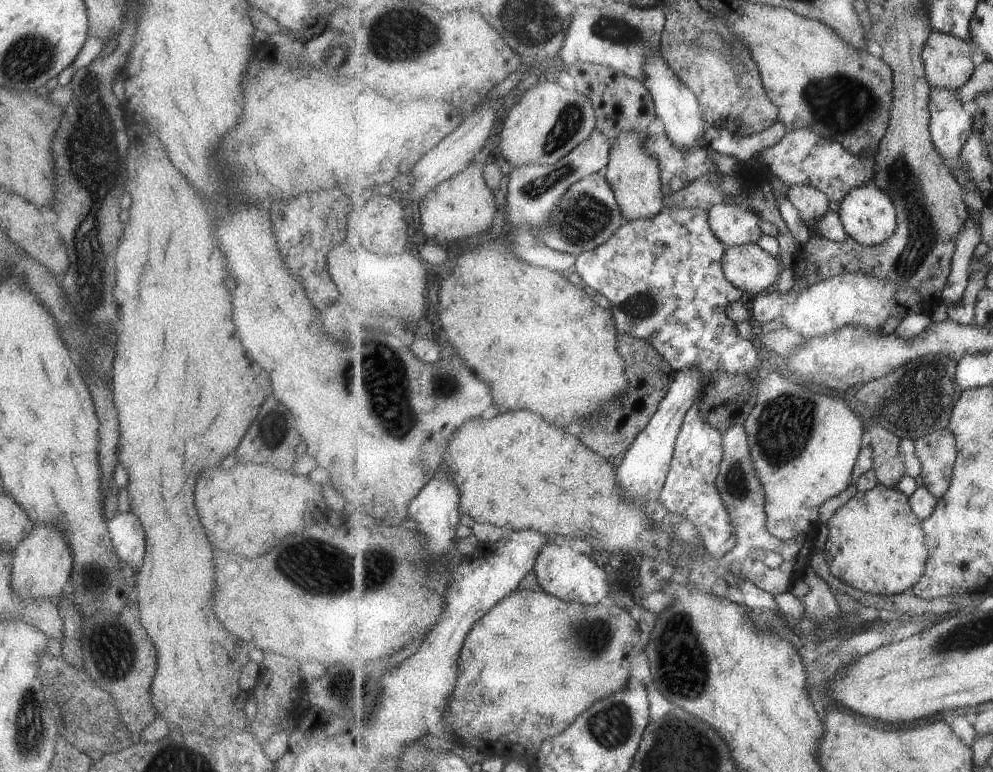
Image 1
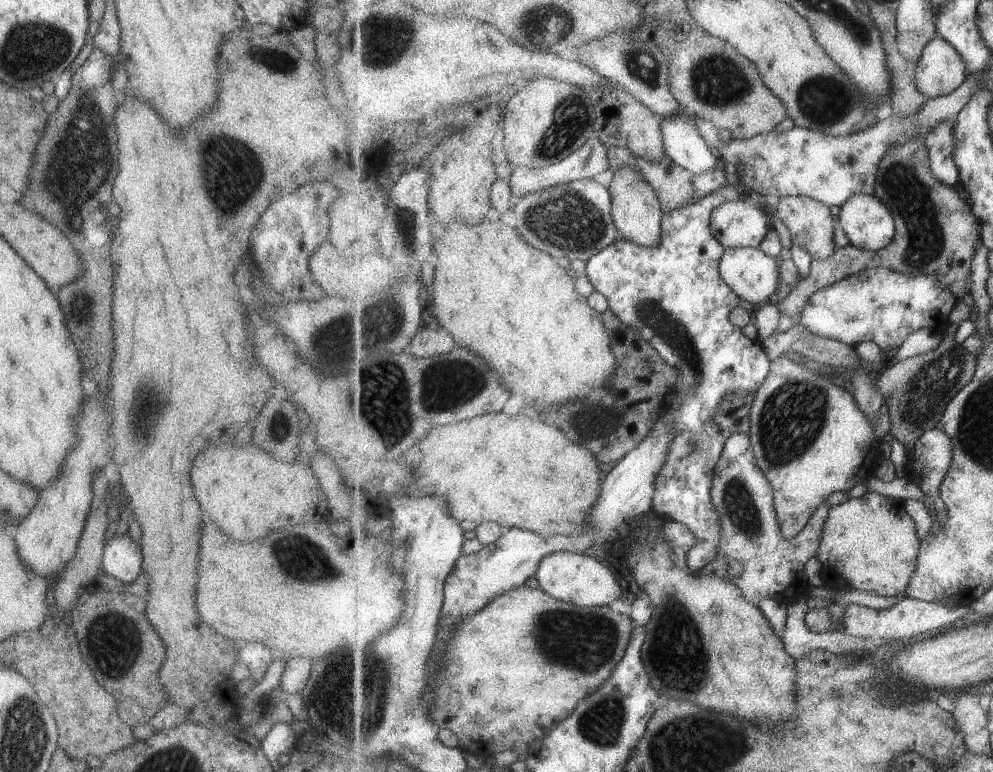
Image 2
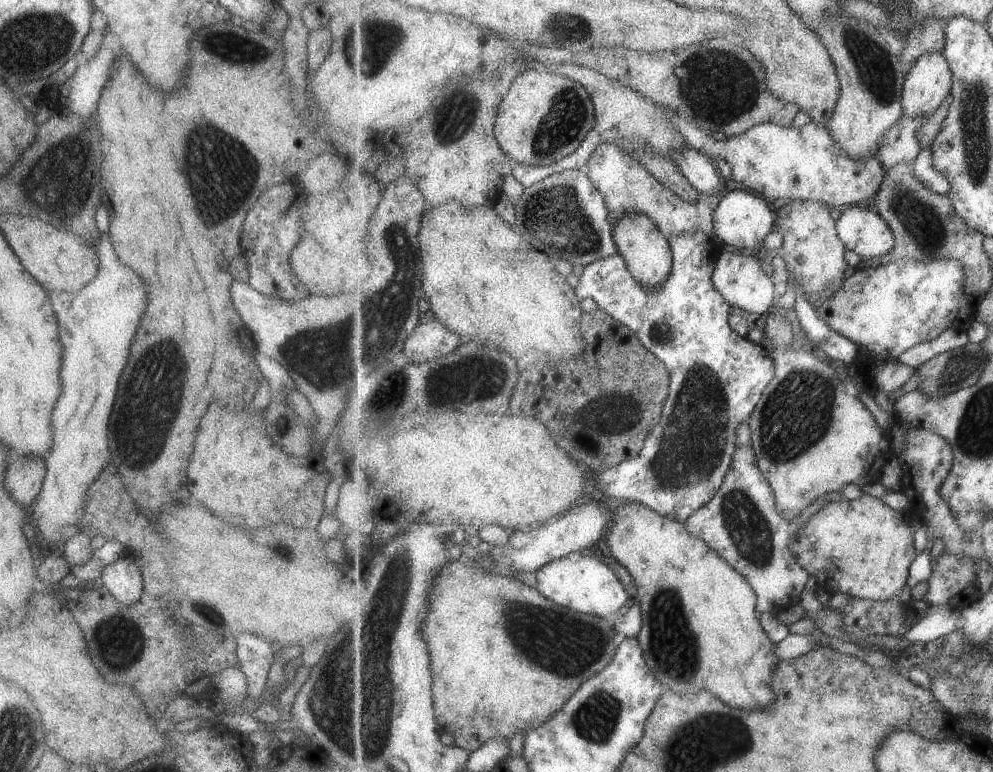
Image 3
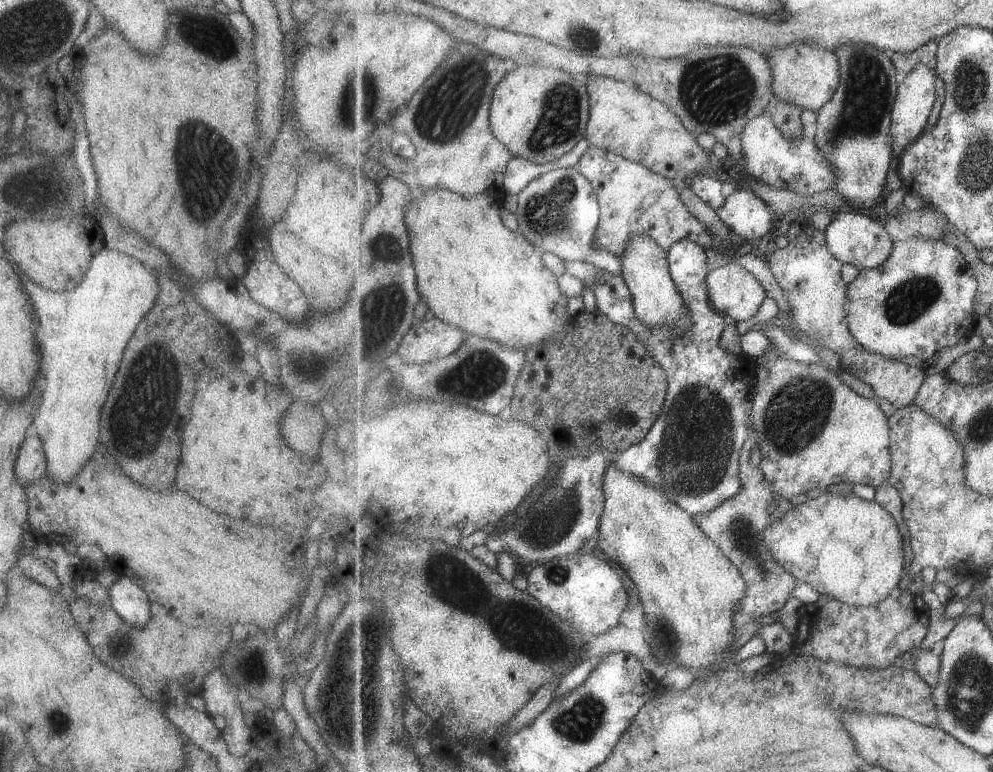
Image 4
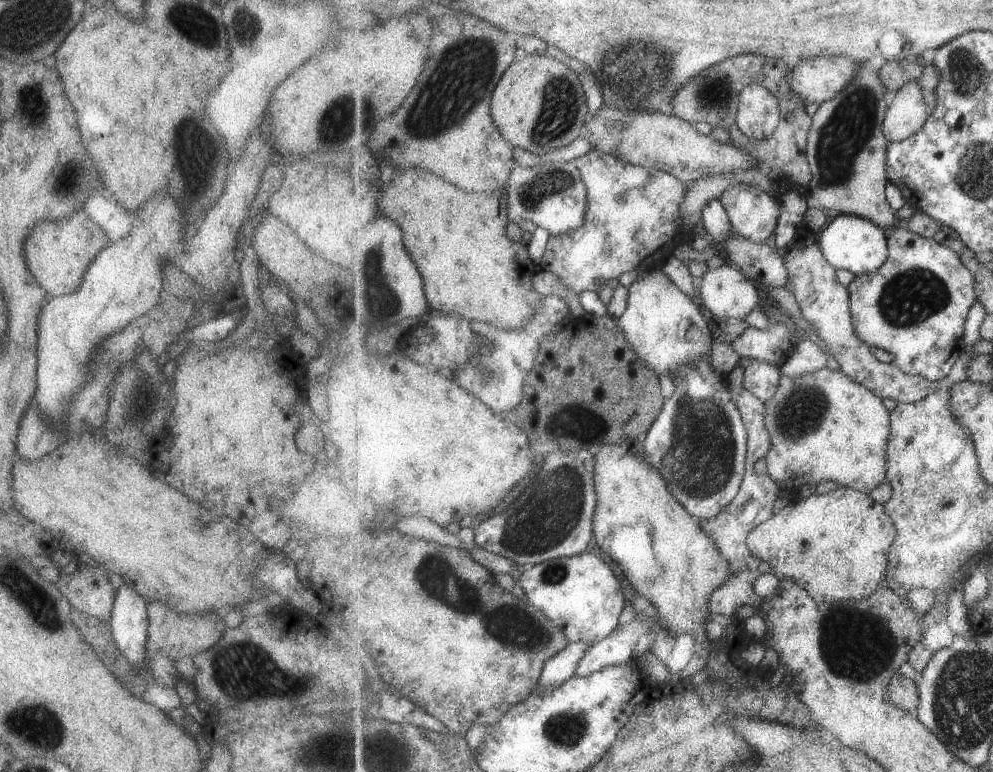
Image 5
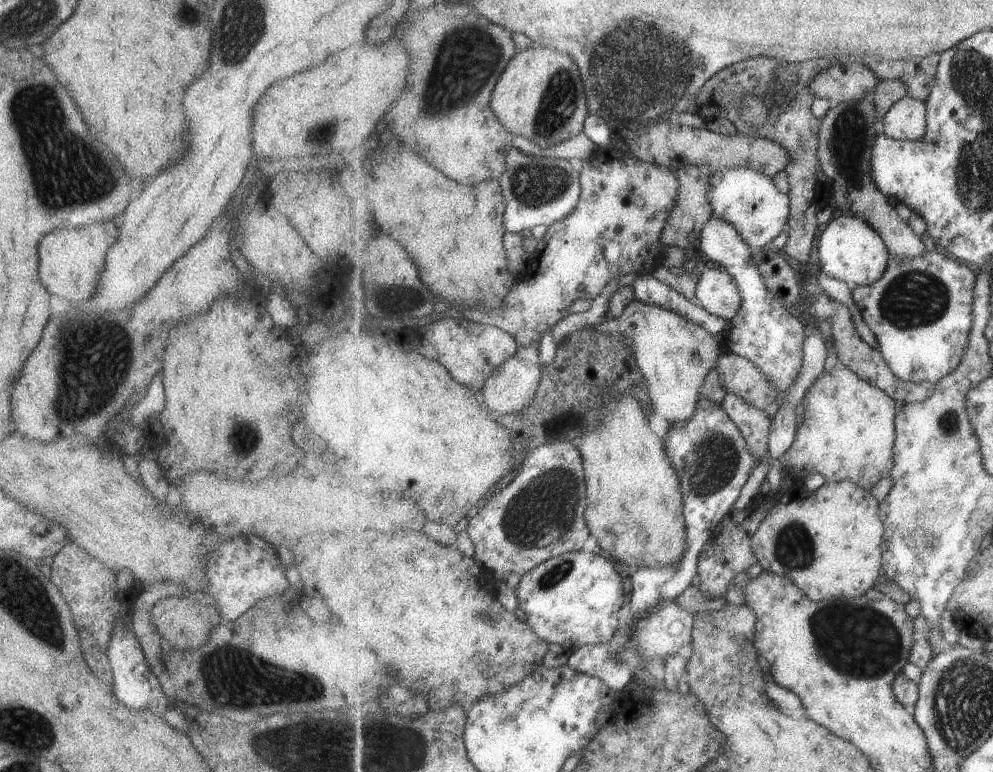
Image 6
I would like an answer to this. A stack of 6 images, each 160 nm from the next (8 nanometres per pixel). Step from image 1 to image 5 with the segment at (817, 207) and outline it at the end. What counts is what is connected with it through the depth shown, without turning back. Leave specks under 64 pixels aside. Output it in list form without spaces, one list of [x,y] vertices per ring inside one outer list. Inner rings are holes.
[[[803,224],[797,225],[795,234],[796,237],[784,250],[784,259],[790,274],[785,288],[795,296],[803,318],[810,323],[810,329],[825,342],[842,372],[877,396],[891,398],[897,403],[914,403],[927,398],[935,387],[932,381],[924,376],[910,375],[895,363],[881,362],[872,352],[873,348],[861,340],[853,324],[848,287],[837,280],[838,268],[825,256],[820,247],[819,236]]]

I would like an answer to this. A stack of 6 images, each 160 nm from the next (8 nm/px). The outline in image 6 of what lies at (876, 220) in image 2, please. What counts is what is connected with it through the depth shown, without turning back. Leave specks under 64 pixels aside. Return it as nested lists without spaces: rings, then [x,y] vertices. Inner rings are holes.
[[[835,215],[825,225],[818,240],[819,268],[836,279],[853,286],[870,285],[877,282],[887,270],[891,252],[884,238],[863,218],[857,215]]]

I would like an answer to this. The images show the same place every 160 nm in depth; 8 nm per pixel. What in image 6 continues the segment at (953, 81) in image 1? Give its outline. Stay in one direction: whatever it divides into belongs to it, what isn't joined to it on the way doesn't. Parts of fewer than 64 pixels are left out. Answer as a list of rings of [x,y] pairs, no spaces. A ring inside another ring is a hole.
[[[907,94],[898,100],[881,120],[882,131],[898,141],[914,141],[925,136],[928,127],[928,105]]]

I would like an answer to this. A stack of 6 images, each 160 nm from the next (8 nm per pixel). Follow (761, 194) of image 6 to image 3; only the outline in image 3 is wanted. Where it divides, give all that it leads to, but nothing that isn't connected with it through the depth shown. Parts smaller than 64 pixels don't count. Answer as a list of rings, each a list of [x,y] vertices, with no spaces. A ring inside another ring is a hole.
[[[733,190],[725,195],[714,212],[715,234],[723,247],[740,252],[757,252],[776,222],[775,211],[769,208],[769,201],[753,191]]]

